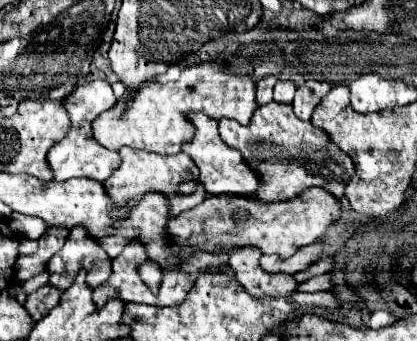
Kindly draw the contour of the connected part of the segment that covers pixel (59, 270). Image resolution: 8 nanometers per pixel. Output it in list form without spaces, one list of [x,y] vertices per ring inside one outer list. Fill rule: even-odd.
[[[72,227],[64,247],[48,261],[50,283],[58,289],[68,289],[80,269],[88,271],[88,285],[98,287],[112,273],[112,259],[108,253],[84,231],[84,227]]]

